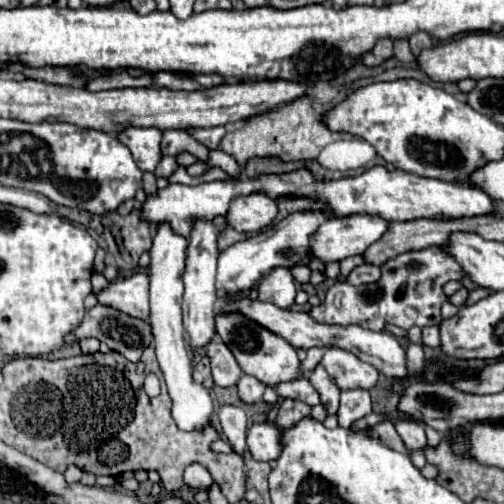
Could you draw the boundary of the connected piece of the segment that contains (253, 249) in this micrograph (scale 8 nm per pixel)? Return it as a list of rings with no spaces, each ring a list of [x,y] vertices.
[[[329,209],[297,211],[297,213],[291,213],[285,219],[281,219],[277,225],[221,251],[219,253],[219,269],[217,269],[219,299],[249,291],[263,275],[267,275],[275,267],[293,269],[293,267],[305,263],[311,257],[311,237],[317,233],[317,227],[331,217],[333,217],[333,213]]]

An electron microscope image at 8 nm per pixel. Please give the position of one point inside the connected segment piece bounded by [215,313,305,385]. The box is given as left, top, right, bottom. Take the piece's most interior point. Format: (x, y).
(270, 358)

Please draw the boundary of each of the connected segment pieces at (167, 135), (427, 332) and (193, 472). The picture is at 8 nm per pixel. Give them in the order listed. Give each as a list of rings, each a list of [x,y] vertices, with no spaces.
[[[165,131],[161,139],[161,155],[177,155],[181,151],[189,151],[201,161],[209,159],[209,149],[197,143],[187,131]]]
[[[425,327],[423,329],[423,345],[439,347],[439,327]]]
[[[193,463],[185,469],[185,483],[191,487],[191,489],[203,489],[207,491],[213,483],[213,477],[209,475],[209,471],[205,467],[201,467],[199,463]]]

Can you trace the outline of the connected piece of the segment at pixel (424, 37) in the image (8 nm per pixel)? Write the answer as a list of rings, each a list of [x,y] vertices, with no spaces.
[[[417,31],[417,33],[413,33],[413,35],[409,37],[409,43],[411,43],[411,51],[413,51],[413,55],[419,55],[421,49],[433,45],[431,37],[429,37],[425,31]]]

